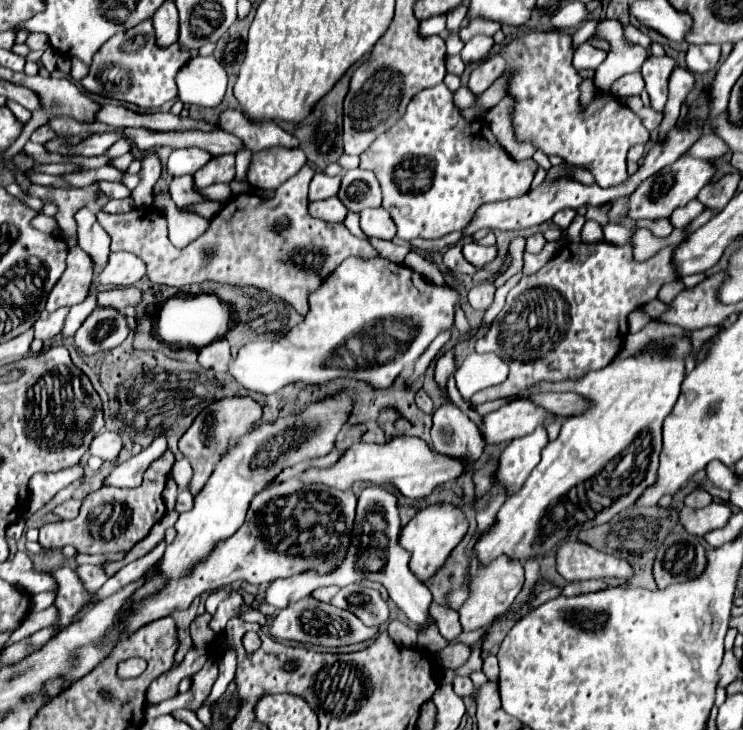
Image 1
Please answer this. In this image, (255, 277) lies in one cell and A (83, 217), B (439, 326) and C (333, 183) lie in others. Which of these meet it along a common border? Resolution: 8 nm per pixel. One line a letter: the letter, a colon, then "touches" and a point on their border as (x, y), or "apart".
A: touches (105, 230)
B: touches (332, 272)
C: touches (309, 185)

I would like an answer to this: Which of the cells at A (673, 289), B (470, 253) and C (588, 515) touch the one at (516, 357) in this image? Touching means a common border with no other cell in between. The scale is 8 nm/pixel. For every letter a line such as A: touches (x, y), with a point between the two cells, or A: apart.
A: touches (663, 285)
B: apart
C: touches (566, 378)

